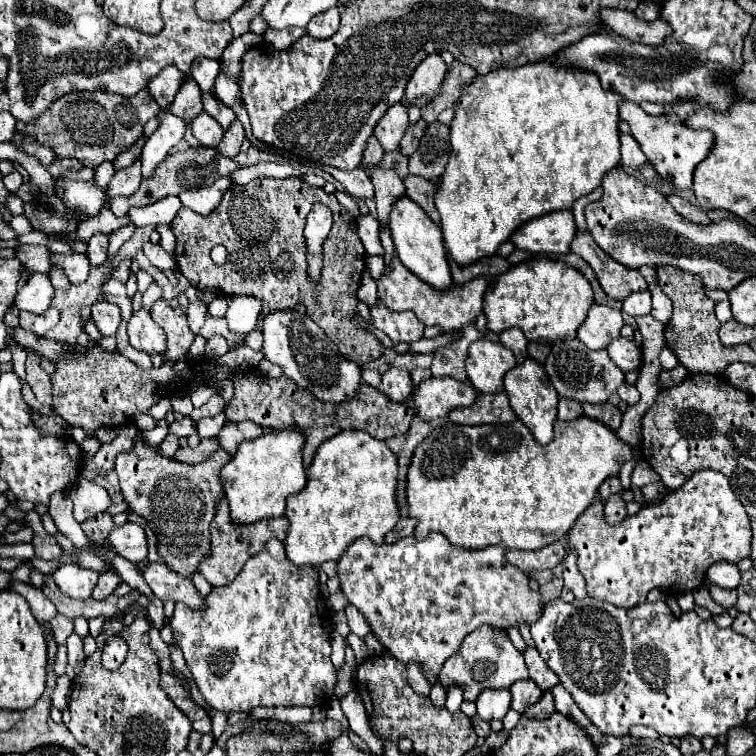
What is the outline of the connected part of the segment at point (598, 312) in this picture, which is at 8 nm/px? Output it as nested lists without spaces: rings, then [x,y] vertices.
[[[593,305],[587,313],[587,319],[577,331],[577,339],[589,349],[605,349],[623,327],[621,311],[607,305]]]

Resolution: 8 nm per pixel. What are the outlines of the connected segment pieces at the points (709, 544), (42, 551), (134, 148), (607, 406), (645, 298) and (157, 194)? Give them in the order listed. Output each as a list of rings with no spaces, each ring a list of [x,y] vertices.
[[[695,471],[681,489],[667,493],[659,503],[643,505],[637,515],[629,515],[617,525],[607,525],[603,519],[603,503],[595,503],[575,521],[569,531],[569,545],[577,551],[577,569],[587,581],[587,595],[599,601],[613,603],[615,607],[631,609],[645,603],[651,589],[661,589],[671,595],[683,595],[703,585],[707,569],[717,561],[739,563],[751,555],[751,527],[749,515],[741,501],[735,497],[725,475],[717,471]]]
[[[29,511],[27,517],[25,517],[25,525],[31,525],[33,531],[35,531],[35,537],[33,537],[33,549],[35,549],[35,557],[37,559],[43,559],[43,561],[57,561],[63,553],[63,549],[57,545],[55,537],[49,535],[43,525],[41,525],[41,519],[39,519],[39,513],[35,511]]]
[[[143,135],[138,139],[138,141],[132,145],[127,151],[119,154],[114,160],[115,170],[128,167],[133,164],[137,158],[140,157],[142,149],[147,141],[147,138]]]
[[[609,401],[607,403],[599,403],[599,405],[593,405],[593,403],[583,403],[583,413],[591,419],[597,419],[601,423],[607,423],[607,427],[611,427],[613,431],[619,429],[621,425],[621,411],[617,409],[617,405],[611,405]]]
[[[639,291],[629,295],[623,301],[623,311],[627,311],[629,315],[647,315],[651,311],[651,293]]]
[[[207,147],[187,149],[187,151],[181,151],[181,153],[169,155],[161,163],[161,167],[157,167],[153,179],[141,183],[141,187],[137,189],[135,195],[131,195],[131,197],[113,197],[111,203],[109,203],[109,209],[113,213],[127,213],[131,207],[139,207],[139,203],[141,203],[141,207],[145,207],[145,205],[151,205],[151,203],[167,197],[167,195],[179,195],[185,189],[199,189],[203,185],[209,185],[209,183],[217,181],[221,175],[229,175],[235,169],[239,169],[239,165],[231,159],[225,159],[215,149],[207,149]]]

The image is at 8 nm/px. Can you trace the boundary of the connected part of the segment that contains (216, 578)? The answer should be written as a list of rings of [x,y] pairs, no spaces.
[[[225,495],[215,503],[215,517],[211,521],[211,553],[209,557],[205,557],[199,563],[199,573],[213,585],[213,587],[223,587],[227,583],[231,583],[239,571],[243,569],[243,565],[247,563],[247,559],[251,559],[253,555],[257,555],[265,541],[269,541],[271,537],[277,539],[285,539],[287,531],[289,531],[289,519],[287,517],[277,517],[277,519],[261,519],[257,523],[251,525],[239,525],[229,517],[229,503],[225,499]]]

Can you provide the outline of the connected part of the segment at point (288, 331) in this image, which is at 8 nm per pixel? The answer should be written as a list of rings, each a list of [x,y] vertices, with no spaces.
[[[305,307],[285,309],[267,313],[263,319],[263,357],[275,365],[281,365],[285,375],[291,377],[299,387],[309,389],[321,401],[343,401],[347,395],[355,395],[361,383],[361,369],[347,361],[335,347],[333,341],[311,321]]]

